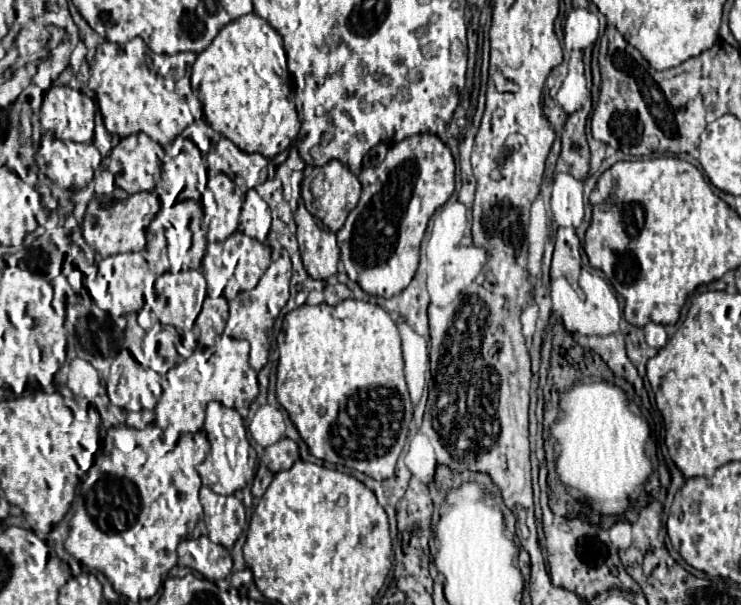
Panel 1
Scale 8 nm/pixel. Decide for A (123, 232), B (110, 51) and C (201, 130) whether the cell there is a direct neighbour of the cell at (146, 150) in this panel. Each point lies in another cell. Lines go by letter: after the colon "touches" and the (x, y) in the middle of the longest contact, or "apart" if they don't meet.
A: touches (127, 192)
B: touches (145, 134)
C: apart

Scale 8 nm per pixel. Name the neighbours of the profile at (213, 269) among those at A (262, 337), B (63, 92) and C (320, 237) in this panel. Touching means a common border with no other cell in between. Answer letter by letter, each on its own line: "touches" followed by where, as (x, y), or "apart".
A: touches (259, 279)
B: apart
C: apart

